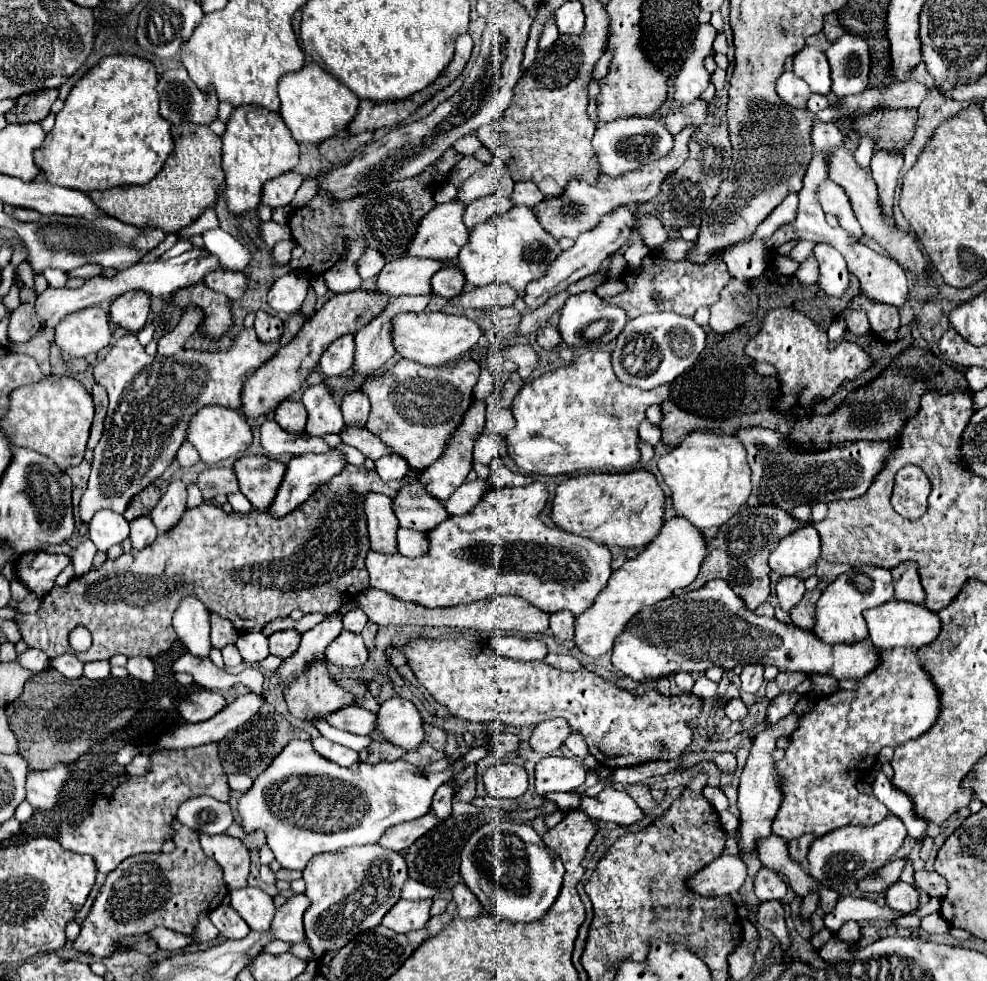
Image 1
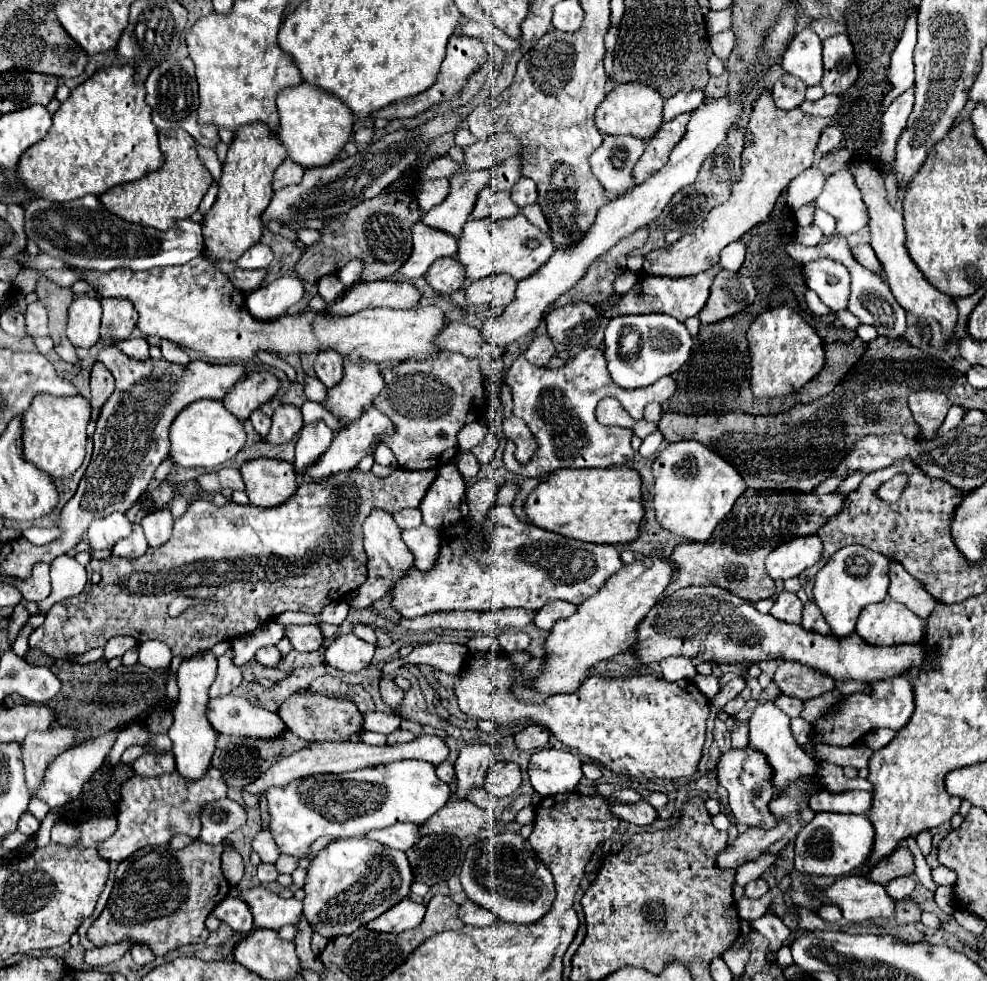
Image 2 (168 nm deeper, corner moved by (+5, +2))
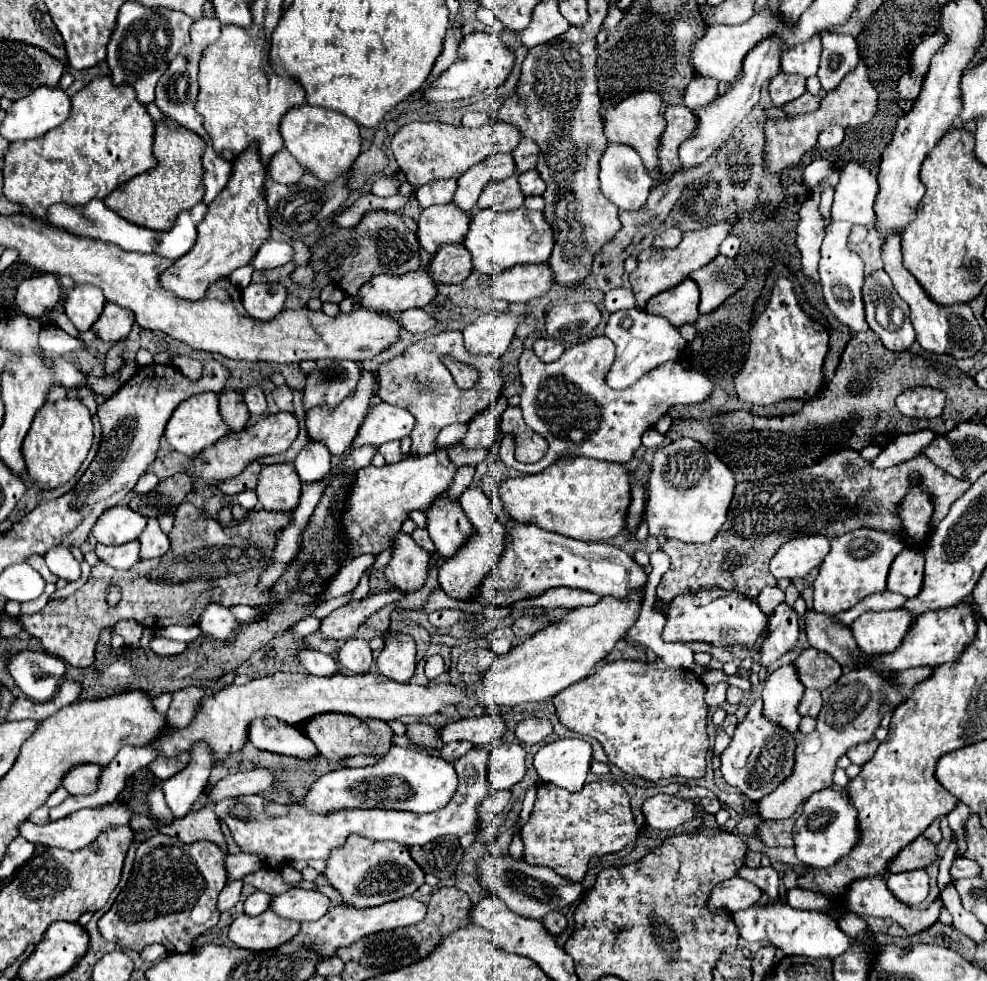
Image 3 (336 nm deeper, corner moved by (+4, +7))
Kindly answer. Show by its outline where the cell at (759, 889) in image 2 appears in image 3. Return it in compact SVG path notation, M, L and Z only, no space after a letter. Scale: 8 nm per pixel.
M732 878L728 882L722 882L714 894L710 894L710 906L726 908L728 912L738 912L744 908L750 908L758 902L762 896L762 890L758 886L752 886L752 882L744 882L742 878Z

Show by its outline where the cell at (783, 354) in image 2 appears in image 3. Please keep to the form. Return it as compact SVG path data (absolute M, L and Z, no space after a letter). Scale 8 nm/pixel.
M780 278L766 310L750 326L750 350L736 376L736 392L742 402L766 406L788 398L814 398L822 384L822 364L828 350L828 330L810 320L798 306L792 282Z

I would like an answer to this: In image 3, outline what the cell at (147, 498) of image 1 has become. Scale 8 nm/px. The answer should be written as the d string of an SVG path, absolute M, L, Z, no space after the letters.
M186 472L160 480L160 484L142 496L132 496L128 506L142 516L162 516L174 512L192 490L192 478Z

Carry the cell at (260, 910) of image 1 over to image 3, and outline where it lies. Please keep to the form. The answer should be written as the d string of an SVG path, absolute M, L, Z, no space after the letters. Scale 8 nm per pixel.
M288 890L280 896L274 896L270 902L270 910L282 918L304 922L322 918L330 908L330 898L316 890Z

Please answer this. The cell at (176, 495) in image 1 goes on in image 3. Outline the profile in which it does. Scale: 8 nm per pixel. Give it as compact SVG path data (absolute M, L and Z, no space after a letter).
M148 518L148 526L144 528L144 532L140 534L140 544L142 544L142 550L140 550L140 558L154 558L154 556L162 556L168 552L170 548L170 540L168 536L162 532L160 524L158 524L158 518Z

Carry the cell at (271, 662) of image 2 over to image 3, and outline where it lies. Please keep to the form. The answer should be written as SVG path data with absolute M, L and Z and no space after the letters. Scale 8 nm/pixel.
M296 650L294 660L314 676L332 676L336 674L336 662L332 656L316 650Z

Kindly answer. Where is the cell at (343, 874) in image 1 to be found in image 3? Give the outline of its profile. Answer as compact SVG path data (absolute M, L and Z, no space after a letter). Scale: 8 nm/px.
M348 836L344 846L330 852L322 876L340 892L342 904L352 908L372 908L414 894L424 884L424 872L412 860L406 846L398 842L374 842L364 836Z

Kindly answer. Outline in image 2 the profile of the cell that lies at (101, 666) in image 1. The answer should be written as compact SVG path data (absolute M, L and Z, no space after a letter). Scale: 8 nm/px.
M113 637L107 645L105 645L105 659L113 659L117 655L123 655L127 649L137 647L135 639L127 639L127 637Z

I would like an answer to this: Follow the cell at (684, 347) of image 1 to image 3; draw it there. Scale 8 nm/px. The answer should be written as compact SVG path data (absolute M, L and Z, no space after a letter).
M640 308L620 310L610 314L604 334L616 344L616 360L606 376L606 382L610 388L628 388L636 384L636 380L640 380L656 366L668 360L676 360L686 346L686 340L680 336L678 328L668 322L668 318L648 314L646 310L640 310Z

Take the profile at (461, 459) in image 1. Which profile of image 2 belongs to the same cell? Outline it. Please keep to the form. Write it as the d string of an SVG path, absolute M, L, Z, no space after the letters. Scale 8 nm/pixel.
M453 463L439 469L435 485L429 487L423 503L423 523L437 533L443 527L451 527L451 523L461 523L463 515L459 515L459 503L465 499L465 481Z

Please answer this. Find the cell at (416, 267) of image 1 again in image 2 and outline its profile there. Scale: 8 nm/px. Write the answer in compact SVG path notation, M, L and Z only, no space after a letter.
M415 223L411 233L415 235L415 249L409 261L399 269L399 273L403 273L407 279L423 277L435 259L455 255L457 251L457 239L453 235L435 231L425 223Z

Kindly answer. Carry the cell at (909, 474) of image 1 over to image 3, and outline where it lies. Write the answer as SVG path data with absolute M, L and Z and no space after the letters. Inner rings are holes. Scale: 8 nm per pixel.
M842 451L822 458L814 466L736 484L728 518L712 542L686 544L668 538L662 544L662 552L670 556L670 568L664 572L662 582L656 588L658 596L664 602L670 602L676 594L718 586L740 592L746 598L756 598L764 586L776 586L776 578L770 574L768 562L778 548L792 538L812 534L834 538L860 526L898 532L900 520L896 518L896 506L908 492L908 478L912 474L918 474L920 486L932 494L932 528L936 528L936 522L948 514L950 504L970 486L970 482L960 482L950 474L944 474L944 470L932 466L924 456L916 456L886 470L876 470L868 460L862 460L858 452ZM848 466L854 466L856 470L848 472Z

